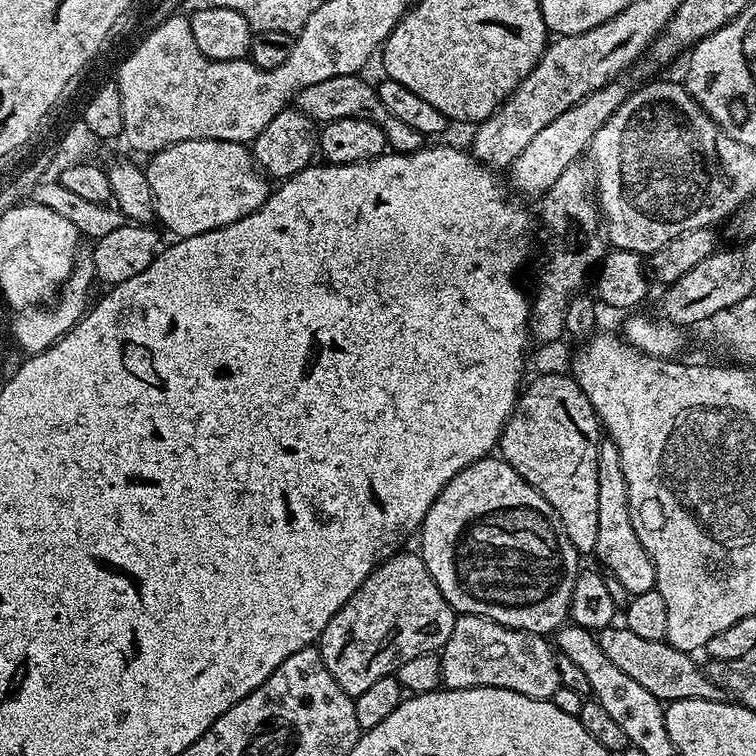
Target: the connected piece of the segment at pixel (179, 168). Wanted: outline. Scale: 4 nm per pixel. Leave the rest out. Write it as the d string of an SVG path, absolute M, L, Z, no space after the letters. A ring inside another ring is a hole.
M178 142L149 160L152 161L146 164L146 171L156 203L156 220L164 223L176 238L230 226L230 222L238 222L261 208L270 191L269 181L254 167L251 151L238 142Z

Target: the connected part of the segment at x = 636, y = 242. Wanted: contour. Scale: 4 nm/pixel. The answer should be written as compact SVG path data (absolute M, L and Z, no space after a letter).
M660 80L657 84L648 84L645 88L638 89L637 92L635 89L635 91L628 95L628 97L622 102L622 106L618 106L618 110L614 110L614 114L606 123L604 123L602 130L598 130L598 134L594 134L594 138L590 145L590 157L592 156L592 160L590 159L590 168L594 173L594 191L596 194L596 203L600 209L602 232L606 237L607 243L611 245L613 249L621 248L622 250L630 250L631 252L650 254L654 250L658 250L658 246L666 246L666 242L670 242L670 238L678 238L678 234L682 234L686 230L712 228L713 226L716 226L716 223L718 223L719 220L721 220L721 222L727 221L732 213L740 207L738 201L732 200L732 196L728 196L728 192L724 192L724 184L720 184L720 180L716 180L716 168L712 168L712 136L716 136L716 131L720 128L698 106L698 102L694 102L692 96L689 100L686 100L686 102L684 102L684 96L682 96L680 102L682 102L682 106L686 106L686 110L690 112L690 116L694 116L692 120L694 120L694 128L696 128L696 140L700 142L702 150L704 150L706 156L708 156L708 164L710 164L710 174L712 174L712 176L706 176L706 178L700 176L700 178L702 178L702 184L704 184L704 180L706 180L706 196L690 198L690 202L686 200L688 206L682 206L682 208L686 208L686 212L678 212L678 222L672 220L672 218L668 216L666 220L670 220L670 222L666 222L666 224L664 224L664 222L662 222L662 224L660 224L660 222L656 224L656 222L650 222L650 220L642 218L642 216L636 214L636 212L626 204L626 200L620 196L620 186L618 186L618 148L620 148L620 134L622 134L622 128L624 128L624 124L626 124L626 118L628 118L632 112L636 112L638 108L642 108L644 104L654 102L654 100L658 100L658 98L672 98L672 100L676 100L676 92L681 92L683 89L683 83L670 82L668 80Z

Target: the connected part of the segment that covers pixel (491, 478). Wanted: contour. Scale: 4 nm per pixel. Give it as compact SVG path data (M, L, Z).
M489 454L454 474L426 510L419 536L418 554L426 562L426 570L430 570L430 578L442 590L442 598L457 614L485 616L507 628L543 637L555 633L569 619L574 586L582 571L581 553L566 538L554 506L502 458Z

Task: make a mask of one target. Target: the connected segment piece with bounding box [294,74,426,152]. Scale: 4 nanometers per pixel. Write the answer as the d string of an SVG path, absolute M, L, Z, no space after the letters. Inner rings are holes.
M342 74L338 78L326 78L323 82L314 82L314 86L306 86L294 97L295 107L306 114L317 125L323 126L338 118L362 118L366 122L374 122L386 134L388 148L392 152L416 152L425 147L426 137L418 130L406 126L399 118L394 118L386 106L382 106L382 98L378 98L375 87L364 81L363 75Z

